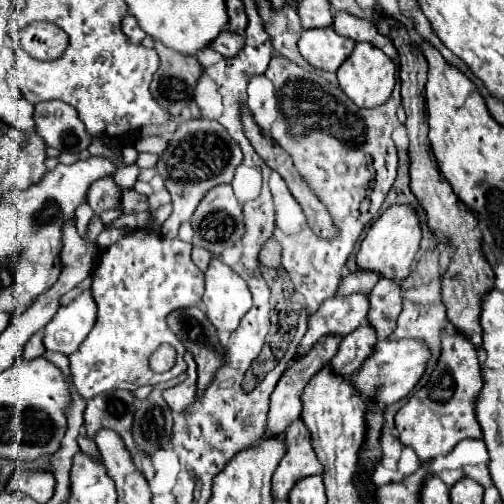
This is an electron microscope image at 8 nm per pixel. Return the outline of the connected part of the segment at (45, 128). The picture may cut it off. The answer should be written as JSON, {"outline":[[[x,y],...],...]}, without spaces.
{"outline":[[[60,100],[38,102],[34,106],[34,124],[36,134],[46,142],[46,146],[58,150],[78,154],[92,142],[92,136],[76,116],[76,110]]]}

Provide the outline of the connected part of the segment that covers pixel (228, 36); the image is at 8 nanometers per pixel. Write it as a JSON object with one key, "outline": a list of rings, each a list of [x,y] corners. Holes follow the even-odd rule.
{"outline":[[[230,28],[220,32],[220,36],[216,36],[216,40],[212,40],[210,48],[220,52],[224,58],[232,58],[240,52],[240,48],[244,46],[244,36],[240,34],[234,34],[234,32],[244,32],[244,28]],[[232,30],[232,32],[230,32]]]}

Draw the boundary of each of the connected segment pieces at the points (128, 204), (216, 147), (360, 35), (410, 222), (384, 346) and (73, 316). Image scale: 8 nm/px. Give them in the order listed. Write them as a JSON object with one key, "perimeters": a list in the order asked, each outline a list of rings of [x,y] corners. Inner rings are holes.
{"perimeters":[[[[126,190],[122,192],[122,208],[124,208],[124,214],[130,214],[130,212],[146,212],[148,210],[148,204],[146,204],[146,198],[134,190]]],[[[206,118],[180,122],[168,148],[164,150],[164,154],[160,156],[156,164],[160,176],[166,182],[166,188],[172,196],[172,206],[174,206],[174,212],[162,224],[162,234],[166,238],[176,238],[180,224],[190,220],[202,196],[218,184],[232,182],[234,170],[240,162],[242,162],[240,146],[236,144],[236,140],[228,136],[228,132],[224,132],[222,124],[218,124],[216,120],[206,120]]],[[[338,12],[338,14],[334,16],[332,28],[334,28],[340,36],[352,38],[354,42],[370,42],[370,44],[376,44],[376,48],[380,48],[382,52],[386,52],[392,60],[398,60],[398,52],[396,52],[392,40],[390,40],[388,36],[382,36],[370,20],[352,16],[352,14],[348,14],[348,12]]],[[[390,206],[368,230],[366,238],[360,244],[360,250],[356,254],[356,264],[360,270],[366,272],[376,272],[380,274],[380,278],[390,278],[396,284],[400,284],[402,280],[408,278],[416,252],[420,248],[420,224],[418,224],[418,216],[410,206]]],[[[382,340],[376,344],[374,352],[368,356],[368,360],[362,364],[362,368],[356,370],[356,374],[352,374],[352,384],[354,388],[358,388],[358,392],[362,394],[362,398],[366,398],[368,402],[378,402],[378,404],[394,404],[398,400],[402,400],[404,396],[408,396],[412,392],[412,388],[418,384],[420,376],[424,374],[426,362],[430,358],[430,350],[422,340]],[[362,374],[376,374],[376,376],[368,376],[368,382],[360,382]],[[370,380],[378,382],[376,388],[370,390]]],[[[84,290],[74,302],[62,306],[44,328],[44,348],[50,352],[72,354],[84,342],[96,322],[96,302],[90,290]]]]}

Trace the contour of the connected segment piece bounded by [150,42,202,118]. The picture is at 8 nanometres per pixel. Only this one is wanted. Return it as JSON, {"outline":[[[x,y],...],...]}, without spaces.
{"outline":[[[156,42],[154,48],[160,56],[160,68],[150,84],[150,92],[162,108],[178,118],[180,110],[194,96],[194,86],[202,74],[202,68],[194,56],[172,52],[172,48],[164,48],[160,42]]]}

